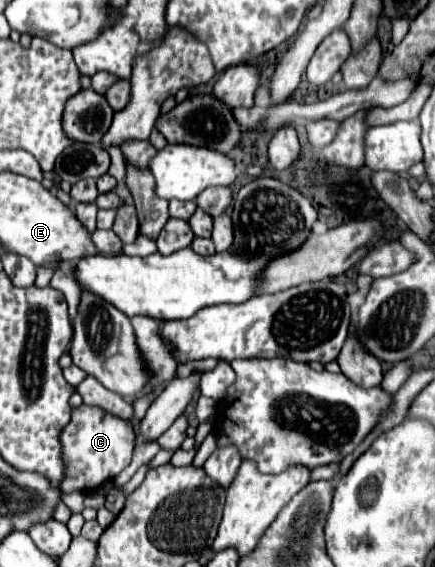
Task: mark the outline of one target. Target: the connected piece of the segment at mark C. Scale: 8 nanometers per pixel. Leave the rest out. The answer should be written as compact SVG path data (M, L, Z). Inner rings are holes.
M80 405L72 411L72 421L62 431L60 441L62 441L64 461L68 465L66 477L60 489L64 493L74 489L92 491L104 485L106 481L114 479L130 463L132 449L134 449L134 429L128 421L114 417L110 413L104 413L98 407Z

